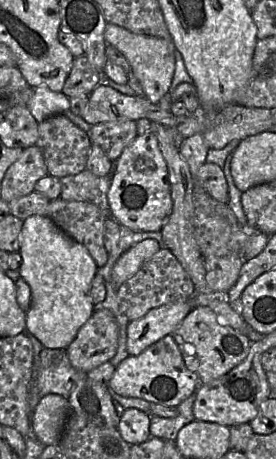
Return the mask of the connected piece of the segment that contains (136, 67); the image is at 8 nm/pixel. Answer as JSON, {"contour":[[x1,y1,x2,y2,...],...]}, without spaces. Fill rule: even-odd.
{"contour":[[106,23,105,40,124,54,131,65,132,71,139,80,146,97,158,104,160,99,169,91,175,70,175,46,171,41,158,37,131,32,123,27]]}

